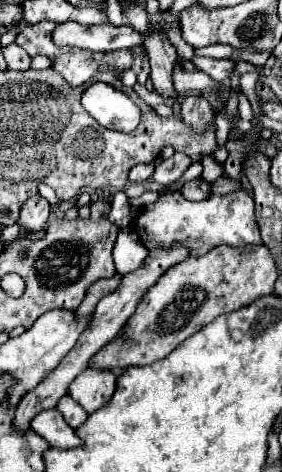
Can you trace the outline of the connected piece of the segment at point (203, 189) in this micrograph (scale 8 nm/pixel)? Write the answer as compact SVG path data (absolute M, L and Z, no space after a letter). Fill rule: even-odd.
M189 181L183 185L181 189L183 197L187 197L189 201L203 201L209 197L211 193L211 185L207 181Z

